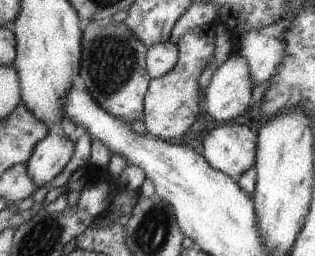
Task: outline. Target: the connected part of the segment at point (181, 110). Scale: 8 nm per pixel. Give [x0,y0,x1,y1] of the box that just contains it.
[143,24,218,141]

